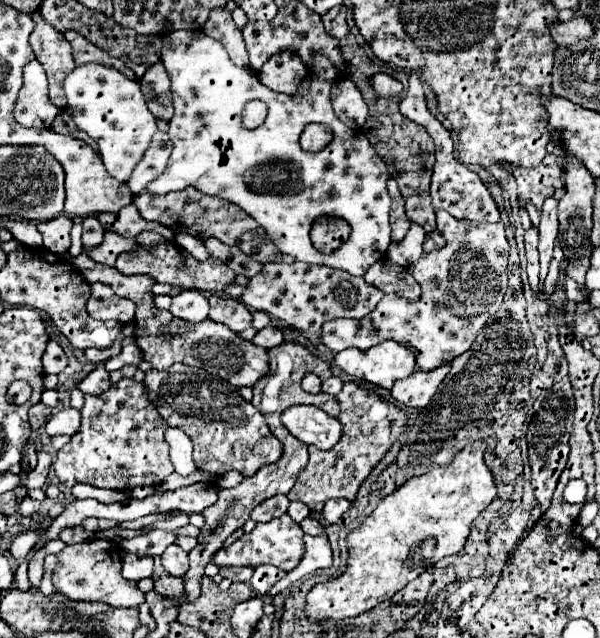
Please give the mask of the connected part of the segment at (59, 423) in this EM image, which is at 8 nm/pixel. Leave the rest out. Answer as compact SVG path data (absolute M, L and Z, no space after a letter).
M62 409L54 413L46 425L46 433L54 435L76 435L80 431L80 411L78 409Z

